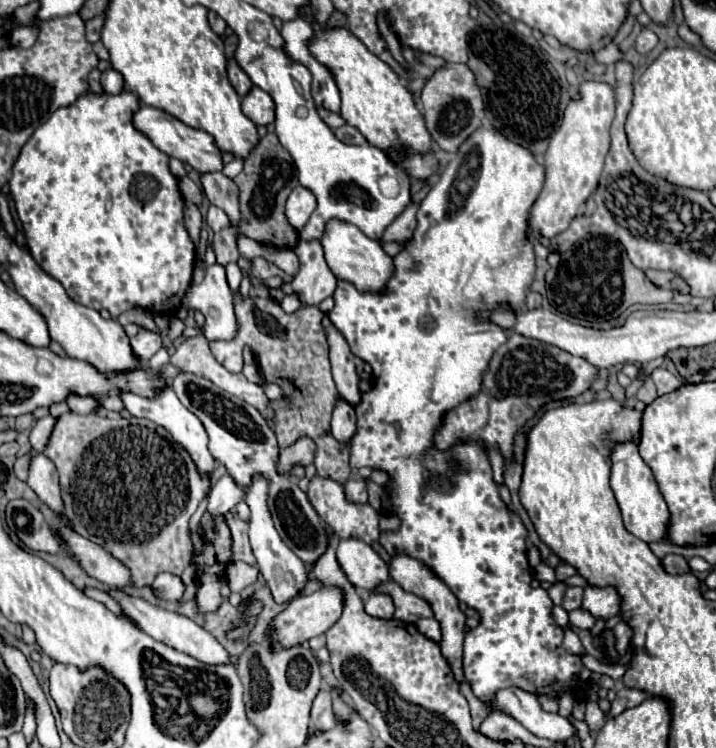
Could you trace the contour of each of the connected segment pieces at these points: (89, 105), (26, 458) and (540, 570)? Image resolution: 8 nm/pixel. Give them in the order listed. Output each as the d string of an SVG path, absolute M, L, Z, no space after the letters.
M123 91L119 95L107 95L107 93L105 95L95 95L95 93L81 95L73 105L57 109L39 129L35 129L35 133L31 135L27 145L23 145L23 149L13 165L11 179L9 179L9 189L11 189L13 201L15 201L17 217L23 225L27 247L29 247L33 259L41 265L43 271L47 271L53 279L57 279L65 287L65 291L69 293L69 297L75 303L91 307L95 311L107 309L113 319L117 319L123 311L135 309L135 307L149 309L151 313L157 313L157 315L175 315L191 285L193 269L195 269L195 243L183 221L183 201L181 201L181 193L177 187L177 179L169 171L169 157L163 151L159 151L145 135L141 135L133 127L131 115L137 111L137 107L139 107L139 99L127 91Z
M31 451L25 453L25 455L21 455L21 457L15 461L15 475L25 481L25 479L27 479L27 473L29 473L29 465L31 465Z
M540 563L534 569L534 578L537 579L539 582L546 581L549 583L557 582L555 571L545 563Z

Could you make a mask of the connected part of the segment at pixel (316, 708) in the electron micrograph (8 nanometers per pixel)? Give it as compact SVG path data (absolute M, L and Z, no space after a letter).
M323 687L315 701L313 701L313 709L311 709L311 723L315 729L321 729L321 731L327 731L331 729L331 725L335 725L335 717L331 713L331 701L333 701L333 693Z

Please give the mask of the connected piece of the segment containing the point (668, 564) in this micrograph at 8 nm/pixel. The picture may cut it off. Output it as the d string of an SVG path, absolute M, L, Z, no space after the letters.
M665 555L663 567L667 569L667 573L687 573L689 571L687 559L681 555Z

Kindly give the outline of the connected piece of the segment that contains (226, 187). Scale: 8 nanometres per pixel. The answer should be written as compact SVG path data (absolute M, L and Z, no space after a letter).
M219 171L201 173L201 185L203 185L207 199L215 207L221 207L229 215L231 223L237 225L237 221L239 221L239 201L237 201L239 191L237 191L237 185L233 183L233 179L225 177Z

